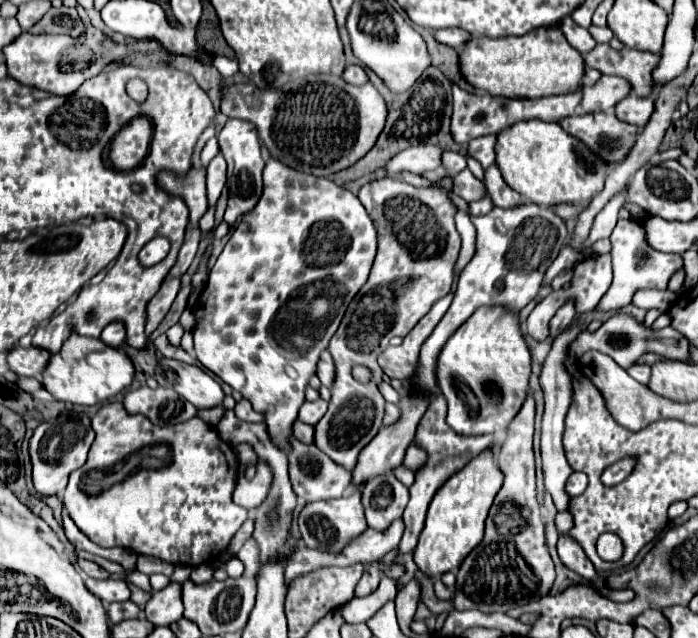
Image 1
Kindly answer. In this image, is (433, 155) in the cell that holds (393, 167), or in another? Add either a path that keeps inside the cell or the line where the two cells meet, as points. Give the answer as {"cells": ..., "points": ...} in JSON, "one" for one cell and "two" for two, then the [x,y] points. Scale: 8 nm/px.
{"cells":"one","points":[[413,162]]}

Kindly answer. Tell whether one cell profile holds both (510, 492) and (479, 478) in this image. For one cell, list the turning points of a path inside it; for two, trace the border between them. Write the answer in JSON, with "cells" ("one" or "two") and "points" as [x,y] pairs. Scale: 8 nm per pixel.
{"cells":"two","points":[[485,524],[490,508],[494,503],[495,497],[498,495],[498,490],[500,490],[503,484],[503,474],[496,463],[496,454]]}

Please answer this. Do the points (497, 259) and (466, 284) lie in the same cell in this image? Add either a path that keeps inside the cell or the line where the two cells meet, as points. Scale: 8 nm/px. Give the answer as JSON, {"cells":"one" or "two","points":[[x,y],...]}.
{"cells":"one","points":[[491,273],[469,276]]}

